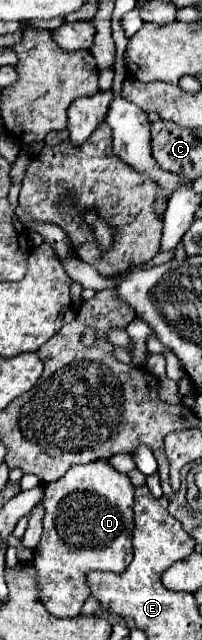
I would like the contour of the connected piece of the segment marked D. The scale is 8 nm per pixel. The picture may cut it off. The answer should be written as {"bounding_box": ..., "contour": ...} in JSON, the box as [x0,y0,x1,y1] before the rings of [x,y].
{"bounding_box":[35,460,133,618],"contour":[[[97,460],[91,464],[71,466],[67,474],[55,482],[47,484],[43,536],[35,548],[35,570],[39,586],[39,602],[57,618],[79,616],[81,606],[90,596],[86,582],[87,572],[91,570],[111,570],[123,572],[133,560],[131,534],[133,534],[133,484],[127,474],[117,472],[107,462]]]}

